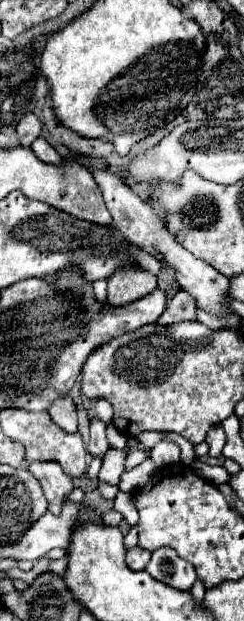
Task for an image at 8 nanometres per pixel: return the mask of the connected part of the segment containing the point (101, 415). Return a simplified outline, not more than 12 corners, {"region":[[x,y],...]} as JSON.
{"region":[[99,400],[89,416],[111,422],[111,402]]}

